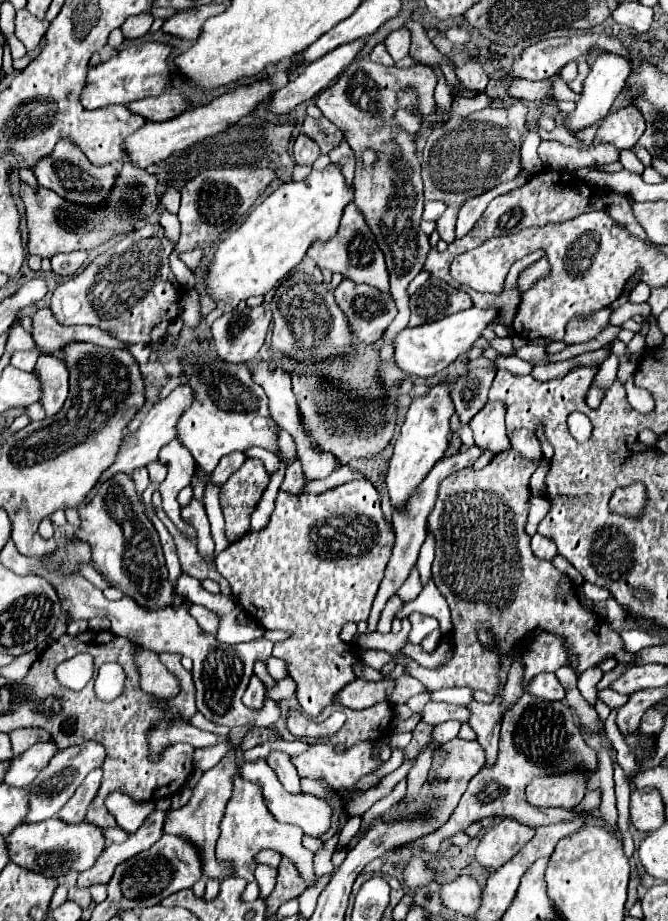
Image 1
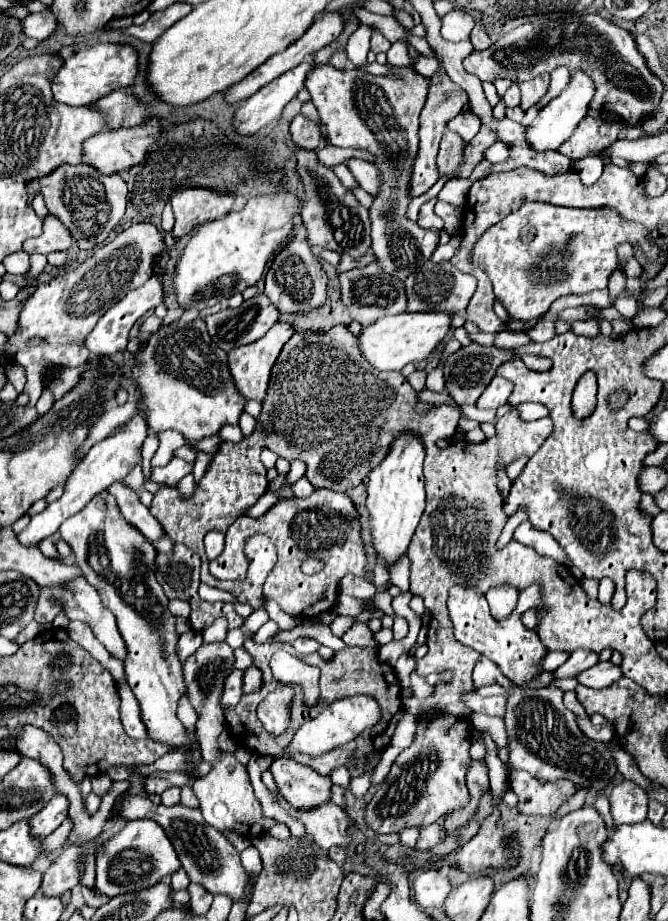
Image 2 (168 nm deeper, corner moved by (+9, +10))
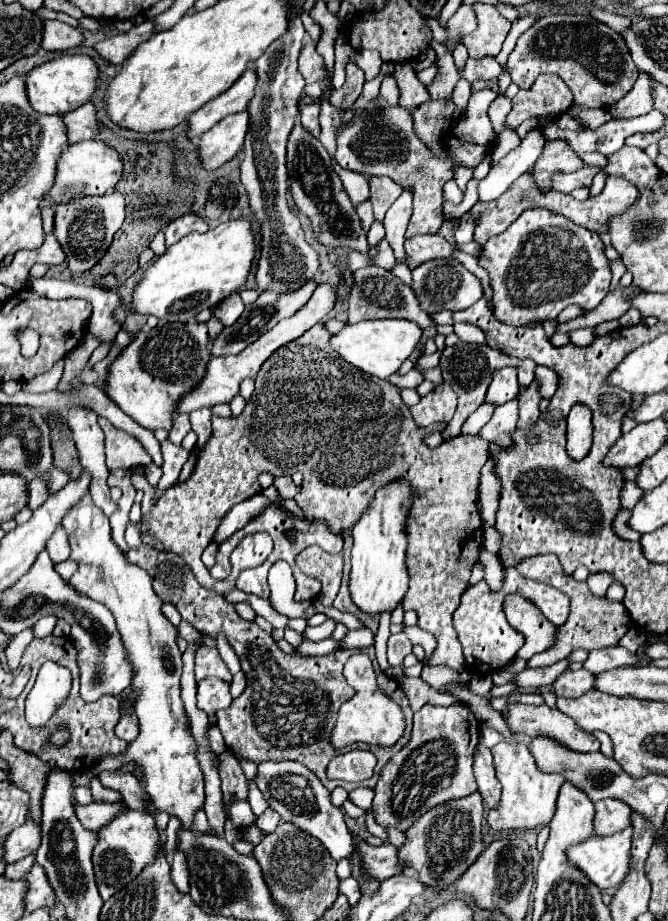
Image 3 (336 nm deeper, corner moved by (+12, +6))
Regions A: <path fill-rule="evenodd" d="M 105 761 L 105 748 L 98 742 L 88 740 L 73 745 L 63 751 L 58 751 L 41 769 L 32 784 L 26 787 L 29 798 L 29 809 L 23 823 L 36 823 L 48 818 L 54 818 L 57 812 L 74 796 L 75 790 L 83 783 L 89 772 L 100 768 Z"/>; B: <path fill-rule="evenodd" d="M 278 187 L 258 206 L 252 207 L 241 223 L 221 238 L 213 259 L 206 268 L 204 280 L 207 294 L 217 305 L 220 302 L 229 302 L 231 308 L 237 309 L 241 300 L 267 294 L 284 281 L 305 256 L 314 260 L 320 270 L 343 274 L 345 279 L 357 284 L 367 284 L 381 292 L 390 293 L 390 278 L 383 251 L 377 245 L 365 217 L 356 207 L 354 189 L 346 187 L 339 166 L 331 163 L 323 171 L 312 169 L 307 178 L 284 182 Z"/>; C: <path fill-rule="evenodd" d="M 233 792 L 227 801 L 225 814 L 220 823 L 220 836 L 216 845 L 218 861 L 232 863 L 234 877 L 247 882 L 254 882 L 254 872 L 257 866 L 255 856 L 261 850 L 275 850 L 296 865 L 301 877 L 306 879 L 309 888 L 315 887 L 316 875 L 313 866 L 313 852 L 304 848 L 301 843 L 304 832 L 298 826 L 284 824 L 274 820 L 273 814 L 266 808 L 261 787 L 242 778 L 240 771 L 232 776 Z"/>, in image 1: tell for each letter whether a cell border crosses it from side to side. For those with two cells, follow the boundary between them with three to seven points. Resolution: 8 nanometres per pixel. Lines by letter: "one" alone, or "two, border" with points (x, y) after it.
A: one
B: two, border (353, 201), (343, 209), (336, 233), (323, 242), (316, 241), (305, 252), (306, 255)
C: one

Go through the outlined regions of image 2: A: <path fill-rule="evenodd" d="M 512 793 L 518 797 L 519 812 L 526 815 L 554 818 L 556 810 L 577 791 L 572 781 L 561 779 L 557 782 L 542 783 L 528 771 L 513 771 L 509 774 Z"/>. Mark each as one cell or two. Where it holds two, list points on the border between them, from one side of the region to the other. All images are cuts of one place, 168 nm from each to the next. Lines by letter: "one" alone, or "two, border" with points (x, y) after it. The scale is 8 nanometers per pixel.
A: one

